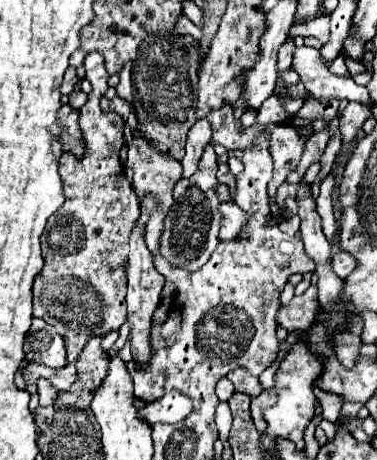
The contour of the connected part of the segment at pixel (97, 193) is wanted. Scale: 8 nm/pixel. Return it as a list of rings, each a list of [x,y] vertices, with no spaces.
[[[91,52],[85,56],[87,60],[87,78],[93,84],[93,92],[87,97],[85,106],[79,110],[80,128],[85,132],[85,140],[89,140],[89,150],[82,159],[77,159],[72,154],[63,153],[59,158],[59,176],[63,178],[63,206],[47,220],[47,226],[43,230],[41,238],[41,250],[43,250],[43,270],[37,274],[33,284],[33,316],[43,318],[47,324],[55,326],[57,334],[67,332],[67,390],[77,378],[75,362],[79,354],[83,352],[85,344],[93,336],[107,336],[113,330],[119,330],[125,322],[127,310],[125,310],[125,262],[129,252],[129,234],[135,228],[135,222],[139,218],[139,204],[135,198],[135,192],[123,172],[123,166],[119,162],[119,150],[123,146],[124,120],[117,115],[111,122],[107,112],[100,107],[100,99],[107,90],[107,70],[105,62],[99,52]]]

